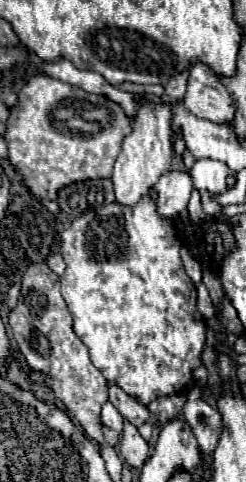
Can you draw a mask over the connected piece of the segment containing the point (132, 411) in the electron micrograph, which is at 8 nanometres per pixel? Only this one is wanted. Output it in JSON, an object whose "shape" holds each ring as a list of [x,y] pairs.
{"shape":[[[109,383],[109,401],[115,405],[115,409],[133,425],[141,425],[149,421],[149,409],[141,403],[137,403],[133,397],[129,397],[121,387],[115,383]]]}

